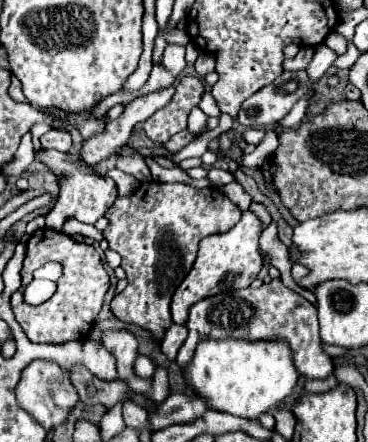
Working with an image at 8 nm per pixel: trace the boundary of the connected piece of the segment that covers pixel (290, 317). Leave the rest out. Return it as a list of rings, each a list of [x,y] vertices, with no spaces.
[[[273,278],[269,284],[263,284],[257,290],[245,288],[235,290],[233,294],[219,294],[197,302],[195,306],[191,306],[187,330],[189,338],[185,340],[177,356],[179,366],[187,366],[195,352],[195,346],[209,338],[247,338],[249,342],[279,338],[289,344],[293,364],[299,376],[305,376],[309,380],[325,380],[333,372],[333,360],[325,354],[321,346],[317,308],[303,296],[299,296],[295,290],[287,288],[281,278]]]

